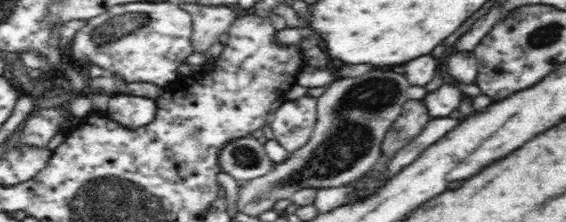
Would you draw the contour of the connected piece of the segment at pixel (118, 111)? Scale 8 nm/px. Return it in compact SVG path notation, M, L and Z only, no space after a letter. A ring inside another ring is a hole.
M113 94L107 100L107 117L125 129L138 129L151 122L156 115L156 99Z

